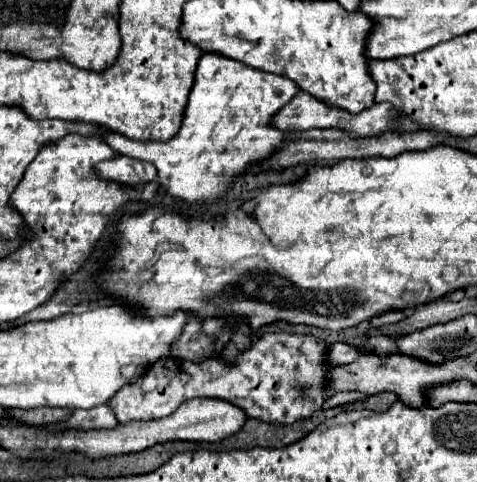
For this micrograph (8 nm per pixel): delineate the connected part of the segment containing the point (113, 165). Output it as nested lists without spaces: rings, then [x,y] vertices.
[[[123,155],[113,161],[101,161],[97,165],[97,173],[103,179],[119,181],[123,185],[141,185],[155,179],[155,167],[151,163],[143,163]]]

